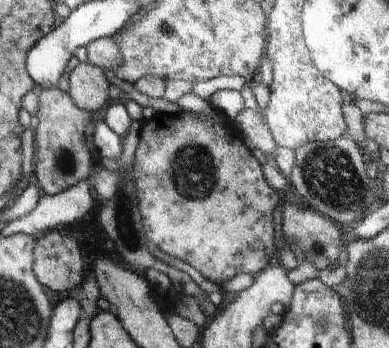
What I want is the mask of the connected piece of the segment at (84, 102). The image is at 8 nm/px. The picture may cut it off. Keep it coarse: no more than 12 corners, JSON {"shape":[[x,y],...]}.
{"shape":[[80,63],[69,73],[69,95],[100,115],[112,103],[102,67]]}

